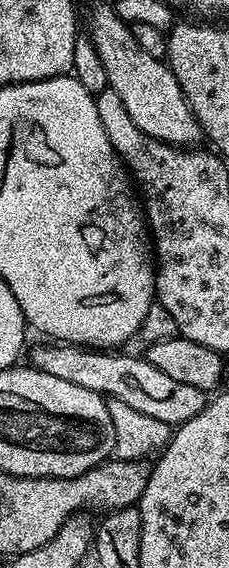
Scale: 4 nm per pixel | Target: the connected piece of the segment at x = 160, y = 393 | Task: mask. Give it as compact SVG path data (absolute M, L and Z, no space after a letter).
M39 341L35 348L31 351L31 359L29 359L30 366L36 367L41 373L49 373L53 377L61 377L61 381L73 381L73 385L81 385L81 389L89 389L90 391L98 391L104 397L112 397L119 401L126 401L133 409L140 410L141 413L148 414L149 417L157 417L157 421L165 421L172 425L178 425L189 421L193 417L197 417L197 413L201 413L201 409L205 409L205 405L209 402L208 392L196 389L194 385L185 385L182 381L176 381L174 377L169 377L165 373L161 373L161 369L157 369L157 365L153 365L145 357L139 359L135 355L119 355L123 353L112 353L107 349L86 349L78 345L56 345L51 341Z

